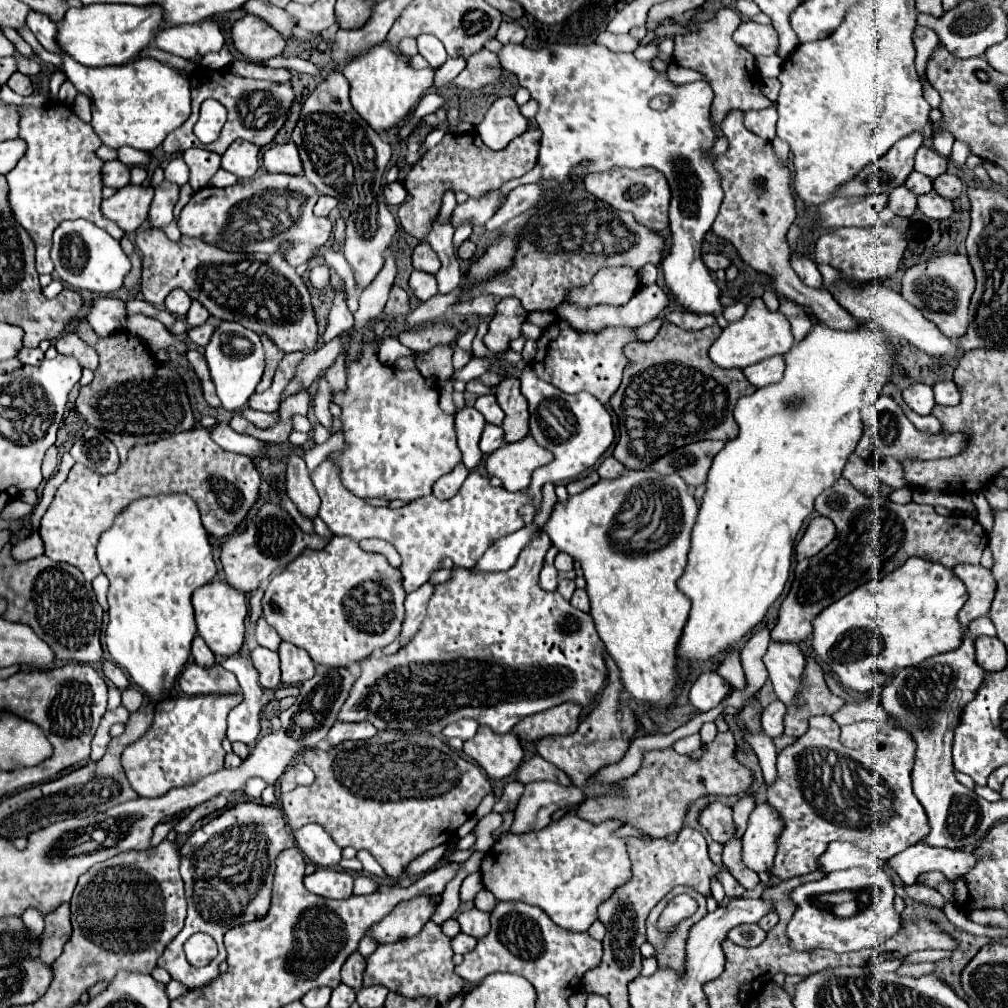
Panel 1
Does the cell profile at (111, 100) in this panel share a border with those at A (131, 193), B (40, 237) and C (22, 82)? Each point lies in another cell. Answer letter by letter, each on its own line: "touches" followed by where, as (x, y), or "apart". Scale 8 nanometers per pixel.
A: apart
B: touches (96, 133)
C: apart

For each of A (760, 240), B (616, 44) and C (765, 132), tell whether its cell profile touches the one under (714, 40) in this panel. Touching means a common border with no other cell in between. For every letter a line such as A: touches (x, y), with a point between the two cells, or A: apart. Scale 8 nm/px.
A: touches (726, 115)
B: apart
C: touches (759, 110)

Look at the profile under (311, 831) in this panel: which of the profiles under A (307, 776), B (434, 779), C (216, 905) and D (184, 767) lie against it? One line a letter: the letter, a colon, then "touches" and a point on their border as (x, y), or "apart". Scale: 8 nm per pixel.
A: apart
B: touches (323, 829)
C: touches (293, 836)
D: apart

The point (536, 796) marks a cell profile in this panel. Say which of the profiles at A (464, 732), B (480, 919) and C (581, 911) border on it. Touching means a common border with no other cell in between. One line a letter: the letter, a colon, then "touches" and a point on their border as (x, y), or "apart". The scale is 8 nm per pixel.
A: apart
B: apart
C: touches (529, 831)

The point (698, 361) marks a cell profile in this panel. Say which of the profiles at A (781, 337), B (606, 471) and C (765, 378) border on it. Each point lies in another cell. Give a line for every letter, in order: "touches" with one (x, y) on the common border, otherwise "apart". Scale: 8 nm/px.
A: touches (714, 361)
B: touches (619, 461)
C: touches (748, 379)

